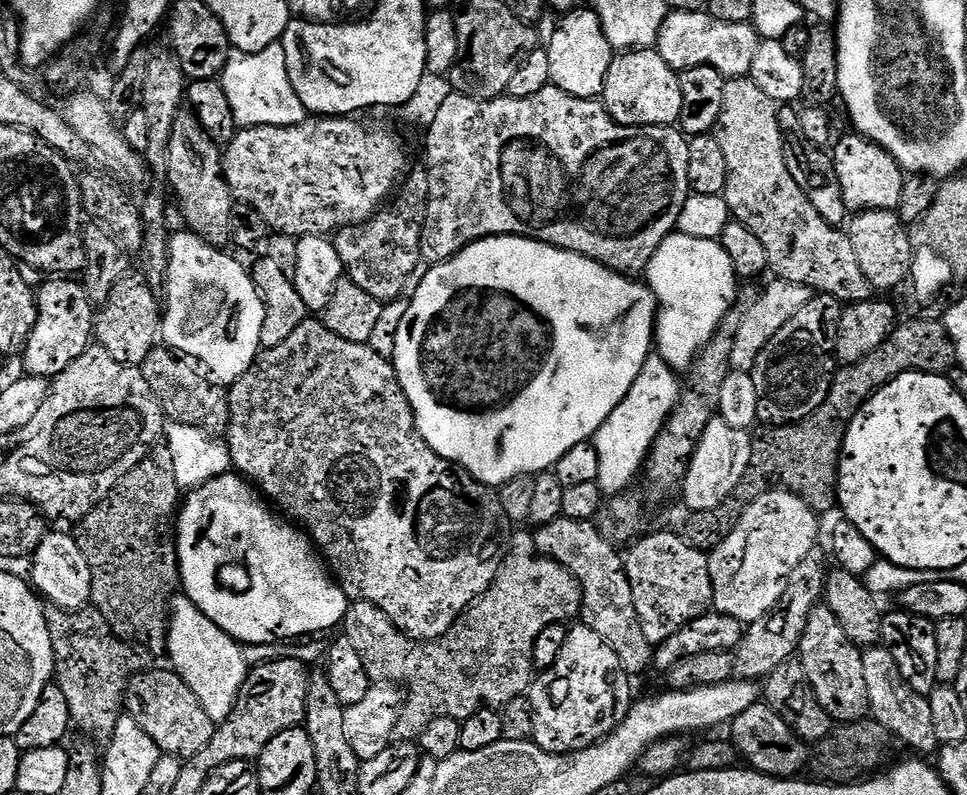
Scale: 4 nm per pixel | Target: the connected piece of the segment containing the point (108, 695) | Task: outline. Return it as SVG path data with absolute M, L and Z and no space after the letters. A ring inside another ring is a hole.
M48 606L44 608L44 617L50 630L50 638L54 646L56 671L54 683L66 694L66 702L70 706L72 724L80 727L89 741L97 745L107 745L114 734L114 726L118 726L124 707L124 693L128 691L128 681L139 672L149 671L154 664L153 653L128 641L120 639L110 630L106 618L91 606L85 606L78 612L65 612L63 608Z

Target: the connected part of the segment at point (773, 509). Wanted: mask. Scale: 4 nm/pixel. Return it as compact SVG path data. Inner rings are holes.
M794 491L763 492L749 504L727 538L717 548L711 549L708 569L712 583L712 608L730 618L738 618L745 626L762 618L762 614L769 612L778 602L778 598L782 598L790 582L790 574L794 574L798 562L802 562L802 558L806 558L806 554L810 554L817 547L820 520L821 517Z

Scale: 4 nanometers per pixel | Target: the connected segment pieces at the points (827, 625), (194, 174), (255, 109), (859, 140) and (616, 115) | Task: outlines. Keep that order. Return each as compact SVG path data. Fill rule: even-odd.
M817 606L806 622L806 634L800 643L798 659L806 670L806 678L810 678L814 686L814 694L818 694L818 702L822 702L833 721L849 724L869 715L870 694L866 694L866 677L862 675L863 657L863 651L846 638L842 622L834 618L828 607Z
M181 111L174 122L174 134L170 134L168 151L167 187L172 187L180 212L187 227L195 236L208 244L209 248L227 249L231 241L231 212L234 205L232 191L224 181L222 152L217 141L198 122L191 111Z
M280 42L266 46L266 50L251 54L229 55L222 73L222 83L226 90L226 99L230 102L230 110L234 110L234 118L240 128L257 128L258 126L282 126L289 128L295 124L303 124L310 113L304 108L290 82L286 68L286 53Z
M851 135L844 136L841 140L839 137L830 152L847 211L852 214L872 209L896 212L902 202L906 179L904 169L890 153L882 150L877 144L862 135Z
M655 47L621 51L613 55L610 62L602 103L608 116L624 128L666 128L675 125L682 114L682 86L679 75L668 65L666 58L656 52Z

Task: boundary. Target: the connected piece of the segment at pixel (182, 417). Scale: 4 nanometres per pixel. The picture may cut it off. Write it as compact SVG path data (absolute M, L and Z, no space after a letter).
M157 346L139 365L139 369L171 423L198 427L209 434L223 433L227 429L230 418L228 388L219 380L209 378L205 369L195 360L182 358L180 353L173 352L167 346Z

